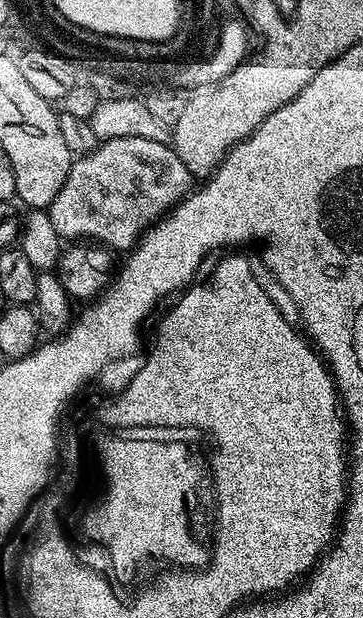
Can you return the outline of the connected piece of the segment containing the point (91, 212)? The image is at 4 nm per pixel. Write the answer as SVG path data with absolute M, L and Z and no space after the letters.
M116 137L101 140L98 147L71 162L68 177L48 210L52 225L63 240L93 241L115 252L125 252L191 190L192 176L169 142Z

